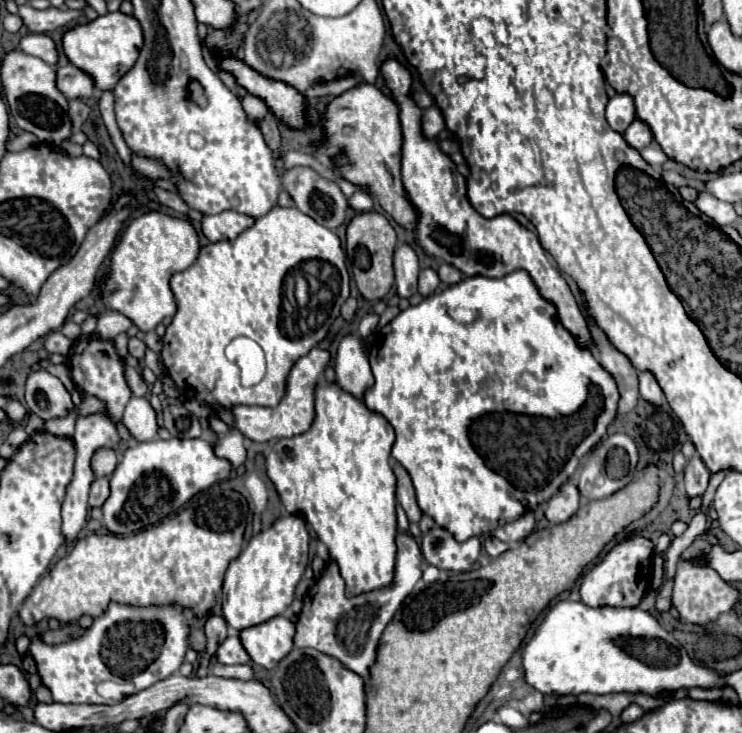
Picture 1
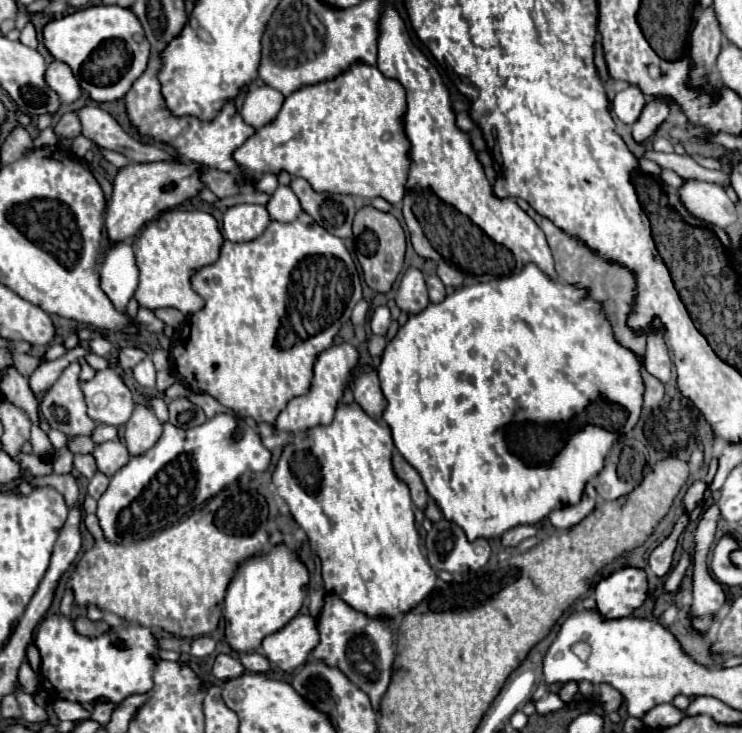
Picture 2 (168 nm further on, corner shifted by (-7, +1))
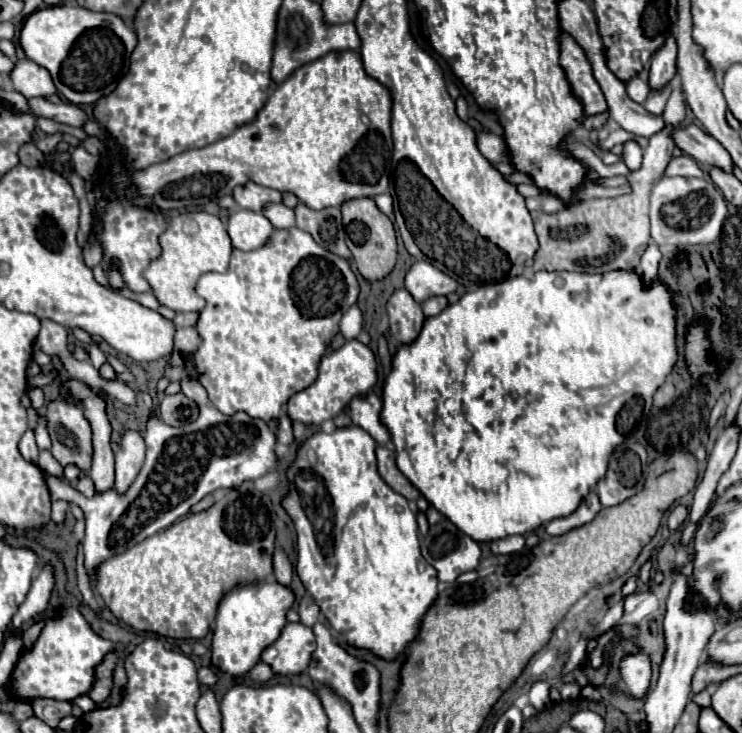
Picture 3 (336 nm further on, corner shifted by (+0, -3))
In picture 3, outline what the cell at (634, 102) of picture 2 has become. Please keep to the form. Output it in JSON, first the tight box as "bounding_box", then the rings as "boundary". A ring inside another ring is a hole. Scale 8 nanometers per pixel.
{"bounding_box":[627,76,649,102],"boundary":[[[635,76],[629,84],[627,84],[627,94],[629,94],[629,98],[631,100],[635,100],[635,102],[645,102],[645,98],[649,96],[649,82],[643,78],[643,76]]]}

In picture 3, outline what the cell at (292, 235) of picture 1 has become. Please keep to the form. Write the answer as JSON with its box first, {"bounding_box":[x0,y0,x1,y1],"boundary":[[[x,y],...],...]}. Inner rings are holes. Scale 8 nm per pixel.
{"bounding_box":[193,228,359,422],"boundary":[[[287,228],[287,230],[277,230],[273,234],[273,238],[259,250],[251,250],[251,252],[243,252],[243,250],[233,250],[231,254],[231,264],[229,264],[229,270],[219,274],[219,272],[207,272],[199,278],[197,282],[197,294],[201,298],[207,300],[207,306],[205,310],[201,312],[199,316],[199,322],[197,322],[197,330],[203,338],[199,350],[193,354],[193,368],[199,376],[199,382],[203,384],[203,388],[207,390],[209,394],[209,400],[215,408],[219,408],[223,414],[235,414],[239,410],[247,412],[251,418],[261,418],[265,422],[277,418],[281,414],[281,408],[285,406],[285,402],[297,394],[299,390],[311,386],[317,378],[317,362],[321,360],[321,356],[325,354],[329,342],[333,340],[333,336],[339,332],[339,320],[341,316],[357,302],[357,294],[359,294],[359,284],[357,284],[357,278],[355,274],[351,272],[349,268],[349,262],[331,254],[329,250],[325,250],[323,246],[319,246],[307,232],[299,230],[299,228]]]}

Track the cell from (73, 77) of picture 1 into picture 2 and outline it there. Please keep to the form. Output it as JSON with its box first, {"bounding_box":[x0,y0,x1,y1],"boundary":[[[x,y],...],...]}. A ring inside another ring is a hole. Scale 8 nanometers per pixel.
{"bounding_box":[46,62,82,102],"boundary":[[[64,62],[48,64],[46,82],[54,92],[58,92],[58,96],[64,102],[76,102],[82,96],[80,82],[76,82],[76,76],[72,74],[72,68]]]}

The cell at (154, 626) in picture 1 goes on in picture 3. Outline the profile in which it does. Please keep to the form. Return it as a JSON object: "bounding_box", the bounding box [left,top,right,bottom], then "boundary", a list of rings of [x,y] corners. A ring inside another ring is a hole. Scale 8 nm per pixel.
{"bounding_box":[9,608,117,702],"boundary":[[[65,608],[61,618],[47,618],[45,628],[41,630],[33,648],[21,652],[9,680],[9,692],[15,700],[55,698],[71,702],[91,690],[95,666],[107,652],[115,648],[117,646],[113,642],[103,640],[91,630],[91,624],[81,616],[77,608]]]}

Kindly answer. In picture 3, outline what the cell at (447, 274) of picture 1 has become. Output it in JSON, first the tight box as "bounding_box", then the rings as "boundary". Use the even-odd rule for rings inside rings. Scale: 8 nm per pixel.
{"bounding_box":[405,260,457,304],"boundary":[[[419,260],[405,274],[405,290],[413,296],[417,304],[425,302],[425,298],[447,296],[457,290],[457,282],[435,268],[433,264]]]}

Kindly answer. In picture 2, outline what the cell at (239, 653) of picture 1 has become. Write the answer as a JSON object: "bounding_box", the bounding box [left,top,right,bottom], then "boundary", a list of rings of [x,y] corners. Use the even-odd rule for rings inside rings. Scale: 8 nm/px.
{"bounding_box":[238,652,270,672],"boundary":[[[250,652],[250,654],[240,654],[238,660],[242,666],[250,672],[266,672],[270,668],[270,662],[264,658],[262,652]]]}

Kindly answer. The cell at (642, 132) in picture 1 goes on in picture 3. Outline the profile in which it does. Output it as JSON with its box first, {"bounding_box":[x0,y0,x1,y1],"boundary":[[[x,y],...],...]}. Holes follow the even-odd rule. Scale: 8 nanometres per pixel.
{"bounding_box":[649,34,677,88],"boundary":[[[669,34],[661,50],[657,50],[657,54],[653,54],[651,58],[651,70],[649,70],[651,88],[661,88],[667,82],[671,82],[671,78],[677,74],[675,58],[677,58],[677,44],[673,34]]]}

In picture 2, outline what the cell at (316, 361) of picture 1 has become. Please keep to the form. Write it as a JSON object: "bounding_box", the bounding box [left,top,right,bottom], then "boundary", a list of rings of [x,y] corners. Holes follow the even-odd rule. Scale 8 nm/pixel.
{"bounding_box":[272,344,358,432],"boundary":[[[338,344],[338,346],[330,346],[328,350],[320,352],[316,358],[316,364],[314,364],[314,376],[312,376],[310,390],[302,396],[292,398],[286,404],[286,408],[276,416],[276,420],[272,424],[274,430],[276,432],[302,432],[306,428],[332,422],[336,404],[342,396],[344,386],[348,384],[350,372],[356,368],[356,364],[358,364],[358,352],[352,344]]]}

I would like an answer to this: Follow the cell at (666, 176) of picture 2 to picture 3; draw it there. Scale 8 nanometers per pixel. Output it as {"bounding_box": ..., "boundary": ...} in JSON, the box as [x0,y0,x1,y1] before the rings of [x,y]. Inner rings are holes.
{"bounding_box":[623,140,641,170],"boundary":[[[627,140],[625,144],[623,144],[623,162],[627,164],[627,168],[629,170],[637,170],[639,166],[641,166],[641,146],[637,144],[637,142],[633,142],[633,140]]]}

